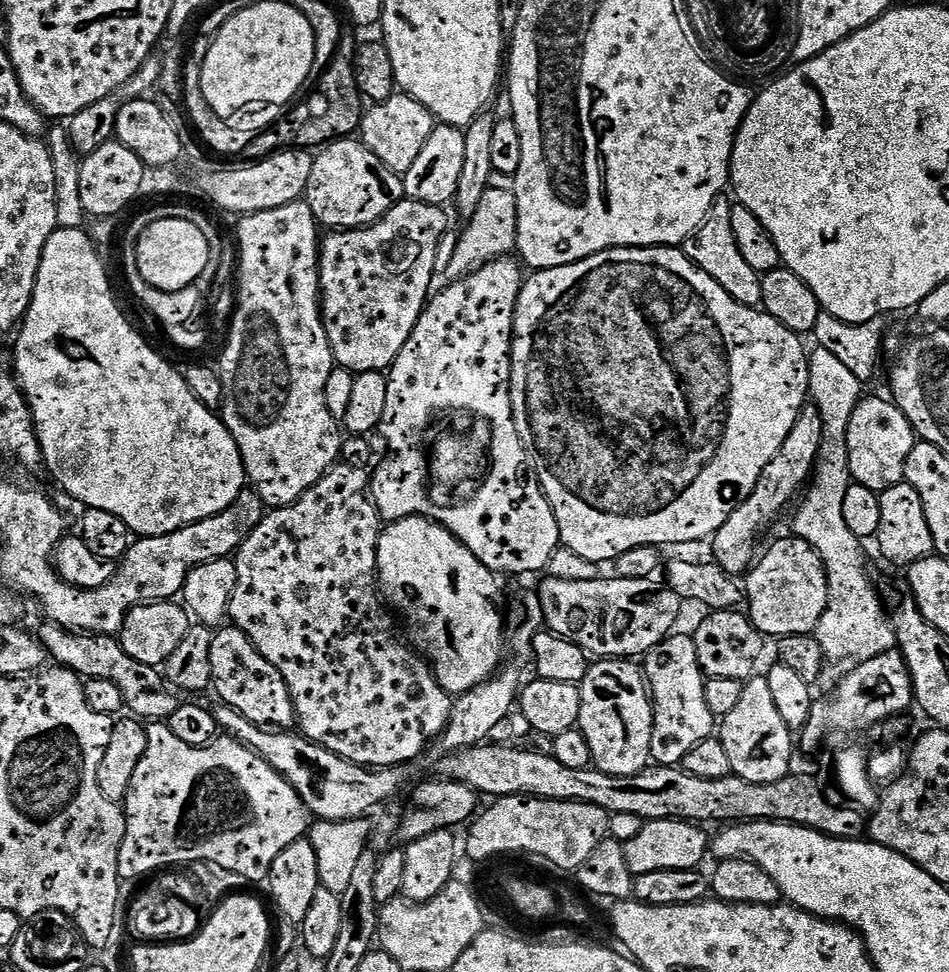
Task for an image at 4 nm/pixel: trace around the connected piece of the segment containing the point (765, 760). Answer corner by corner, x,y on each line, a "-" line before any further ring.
756,674
745,683
742,699
738,706
730,710
718,724
718,739
722,746
726,746
726,754
730,758
732,775
740,776
746,782
755,784
773,784
782,777
789,775
792,764
792,748
794,752
794,733
788,729
786,722
782,722
782,714
778,714
778,705
774,702
767,675

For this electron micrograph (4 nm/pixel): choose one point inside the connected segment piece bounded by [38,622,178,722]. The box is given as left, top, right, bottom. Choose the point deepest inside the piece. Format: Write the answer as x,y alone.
145,692

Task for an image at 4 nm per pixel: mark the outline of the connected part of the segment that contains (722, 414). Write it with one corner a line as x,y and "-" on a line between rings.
661,246
658,248
611,248
605,252
594,254
585,260
579,260
566,266
554,266
553,268
542,268
533,271
525,279
524,287
520,290
520,297
516,303
516,313
514,314
514,326
512,327
512,405
516,415
516,423
526,429
530,438
530,448
534,453
534,463
536,466
536,477
540,479
542,490
554,510
554,518
558,518
558,530
560,531
560,543
567,551
578,554
590,562
603,565
604,560
615,562
622,554
628,550
634,550
635,547
663,546
662,544
696,544
699,540
707,541
715,537
716,532
724,525
726,518
750,498
754,486
758,486
758,478
762,470
766,470
766,462
782,450
782,442
786,442
786,434
794,430
794,422
799,418
801,412
806,407
806,401
809,399
808,386
808,359
809,353
804,350
804,344
799,335
791,332
782,322
778,322
771,314
761,310
759,307
748,308
745,304
740,304
710,274
706,274
679,247

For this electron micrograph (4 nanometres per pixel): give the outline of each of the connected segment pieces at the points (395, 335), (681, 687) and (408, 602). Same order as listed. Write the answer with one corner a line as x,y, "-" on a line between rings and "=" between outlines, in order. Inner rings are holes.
405,198
399,200
378,222
368,224
365,228
332,230
321,239
322,311
332,358
339,367
354,374
384,372
392,367
402,346
406,346
414,326
418,326
418,318
433,291
432,276
437,275
438,246
450,228
448,216
444,212
447,211
441,205
=
691,635
669,636
643,657
642,671
652,698
652,760
660,766
683,765
686,754
690,754
698,742
709,739
714,732
714,717
706,702
704,689
706,673
700,667
695,639
=
411,516
405,520
391,521
380,533
380,541
376,551
376,571
378,573
379,587
382,589
387,603
397,613
400,611
404,615
404,620
408,623
408,632
412,635
413,642
411,641
411,643
417,649
422,650
432,669
432,673
436,676
436,681
448,693
459,694
461,692
469,692
474,686
478,686
482,682
489,680
491,676
496,675
502,661
505,659
505,657
503,658
504,652
506,656
506,596
504,600
504,592
500,589
499,582
496,581
499,580
497,573
491,572
486,566
482,566
482,562
470,552
462,541
454,538
454,534
450,534
450,530
446,530
441,524
437,524
435,519
427,516

